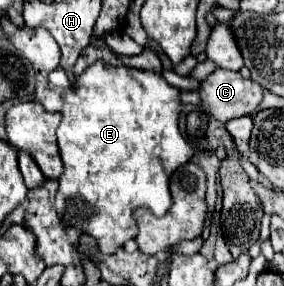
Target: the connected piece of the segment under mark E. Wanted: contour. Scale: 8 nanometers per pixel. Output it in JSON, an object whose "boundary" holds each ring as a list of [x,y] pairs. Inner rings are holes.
{"boundary":[[[104,61],[88,67],[76,79],[72,93],[66,93],[62,123],[56,131],[60,155],[64,161],[64,173],[58,179],[60,187],[56,193],[56,207],[62,215],[62,221],[94,237],[98,241],[98,249],[104,255],[112,255],[124,245],[124,241],[138,235],[134,221],[134,211],[138,207],[148,207],[159,217],[168,213],[172,205],[170,177],[196,153],[178,127],[182,113],[180,107],[180,89],[172,87],[162,77],[162,73],[132,69],[126,65],[108,65]]]}

